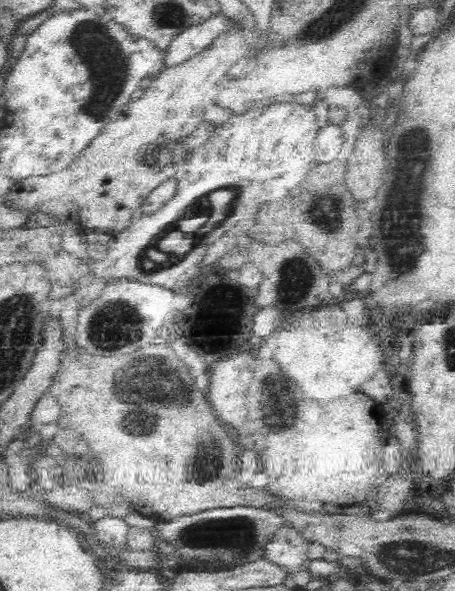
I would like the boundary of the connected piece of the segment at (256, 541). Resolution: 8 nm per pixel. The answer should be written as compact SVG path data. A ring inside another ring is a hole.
M237 506L159 522L156 531L160 538L167 540L176 548L181 558L190 562L195 559L196 561L236 562L237 565L242 565L260 559L264 542L282 524L286 524L286 521L272 515L264 508Z

